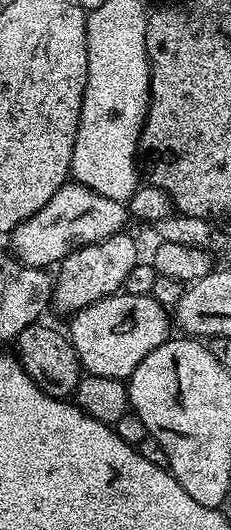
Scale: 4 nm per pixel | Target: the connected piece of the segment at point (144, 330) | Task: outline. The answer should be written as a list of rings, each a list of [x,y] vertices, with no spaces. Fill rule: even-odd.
[[[119,291],[69,318],[68,336],[83,370],[92,377],[129,379],[132,371],[171,336],[172,317],[154,297]]]

